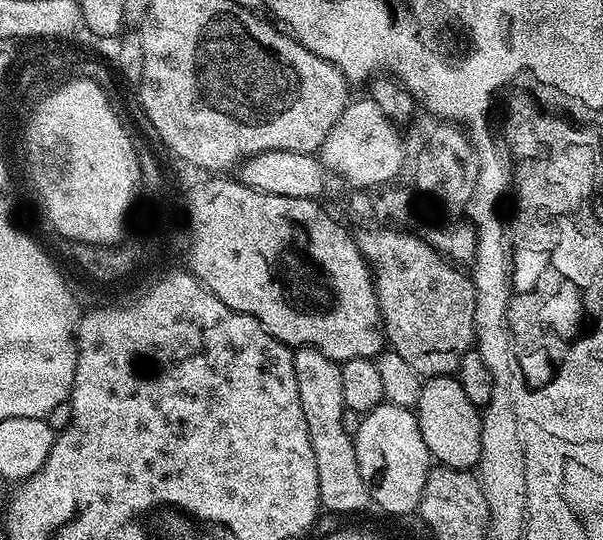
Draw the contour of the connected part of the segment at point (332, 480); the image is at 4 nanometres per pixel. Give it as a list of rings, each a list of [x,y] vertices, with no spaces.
[[[307,345],[295,348],[293,354],[300,407],[304,407],[304,423],[308,423],[312,455],[316,455],[321,508],[330,513],[358,513],[361,509],[371,508],[370,492],[364,483],[364,475],[360,475],[360,463],[356,463],[353,436],[343,426],[346,404],[340,380],[341,364]]]

